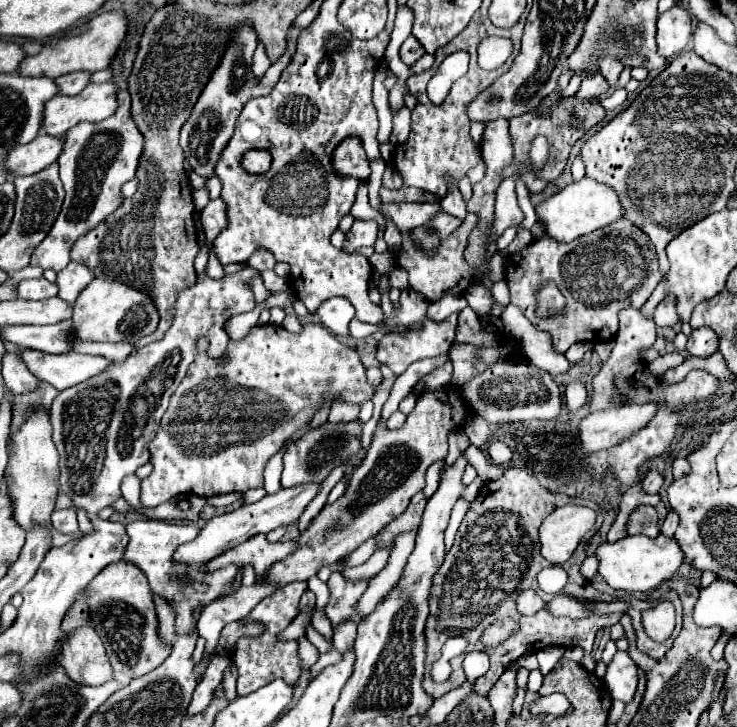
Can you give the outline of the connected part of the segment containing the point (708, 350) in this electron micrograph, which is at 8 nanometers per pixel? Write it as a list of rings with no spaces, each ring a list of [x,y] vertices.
[[[709,327],[693,329],[689,343],[687,343],[687,351],[695,357],[709,357],[709,355],[717,353],[719,351],[717,333],[713,333],[713,329],[709,329]]]

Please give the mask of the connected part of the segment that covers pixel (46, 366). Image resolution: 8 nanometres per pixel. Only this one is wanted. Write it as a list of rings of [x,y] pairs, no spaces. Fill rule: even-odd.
[[[23,349],[19,353],[19,359],[37,379],[53,385],[57,391],[83,383],[85,379],[101,373],[111,363],[105,357],[83,355],[75,351],[65,355],[51,355],[33,349]]]

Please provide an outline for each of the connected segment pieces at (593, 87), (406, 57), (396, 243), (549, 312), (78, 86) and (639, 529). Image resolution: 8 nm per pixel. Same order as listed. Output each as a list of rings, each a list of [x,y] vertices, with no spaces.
[[[591,71],[583,77],[583,83],[579,87],[579,91],[575,93],[581,99],[589,99],[589,97],[599,97],[605,95],[609,91],[609,83],[607,79],[601,75],[601,71]]]
[[[409,35],[405,41],[403,41],[403,45],[401,45],[401,49],[399,49],[399,55],[401,55],[401,61],[405,63],[405,65],[411,65],[411,63],[415,63],[421,55],[423,55],[425,51],[421,49],[421,43],[413,37],[413,35]]]
[[[385,217],[385,219],[387,221],[387,225],[384,232],[384,240],[389,248],[400,247],[402,244],[401,232],[388,217]]]
[[[545,283],[537,291],[537,317],[551,319],[555,315],[563,315],[565,309],[565,297],[553,283]]]
[[[69,73],[65,77],[57,77],[57,85],[63,95],[79,95],[89,85],[91,73]]]
[[[641,505],[629,515],[627,535],[633,535],[633,533],[641,533],[641,535],[649,535],[649,537],[657,537],[659,535],[657,513],[655,513],[653,507]]]

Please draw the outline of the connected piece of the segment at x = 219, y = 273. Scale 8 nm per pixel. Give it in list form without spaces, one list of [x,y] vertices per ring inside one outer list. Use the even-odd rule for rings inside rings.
[[[209,253],[209,263],[207,263],[207,275],[211,279],[223,279],[225,277],[225,271],[223,271],[223,265],[219,263],[219,259],[215,257],[215,253]]]

